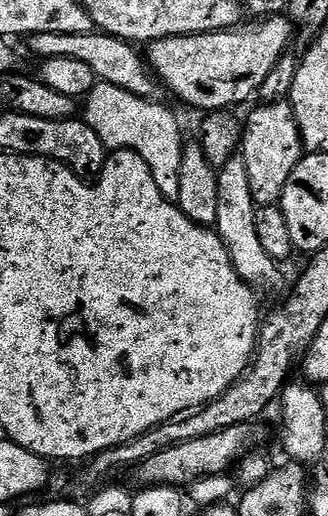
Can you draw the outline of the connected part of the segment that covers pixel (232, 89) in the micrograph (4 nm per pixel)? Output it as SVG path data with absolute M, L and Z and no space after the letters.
M286 16L283 17L224 29L222 33L194 33L188 37L152 41L146 46L145 60L151 66L151 72L159 78L162 88L180 97L185 104L202 111L227 111L235 107L231 105L254 98L269 71L273 71L288 52L293 25Z

